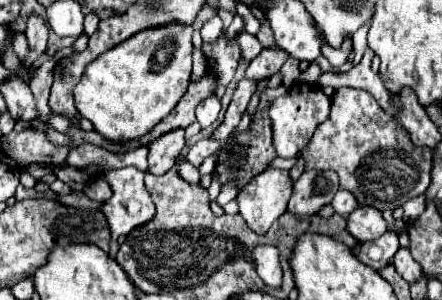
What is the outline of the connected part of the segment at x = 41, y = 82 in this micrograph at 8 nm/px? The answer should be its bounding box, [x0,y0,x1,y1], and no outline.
[30,60,54,122]

